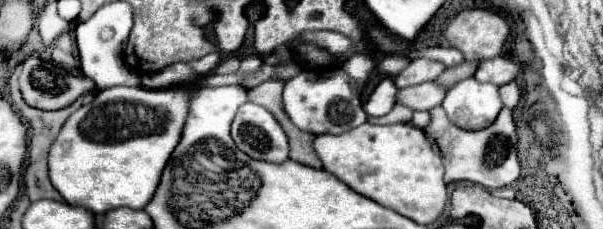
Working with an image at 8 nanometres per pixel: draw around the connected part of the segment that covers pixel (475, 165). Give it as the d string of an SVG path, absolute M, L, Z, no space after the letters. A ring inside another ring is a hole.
M441 106L431 110L431 124L425 128L425 134L431 142L437 142L441 160L445 164L445 182L475 182L485 188L503 188L513 184L521 174L521 164L517 158L517 128L513 122L513 112L503 108L497 116L497 122L485 130L469 132L453 126Z

